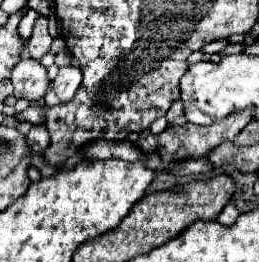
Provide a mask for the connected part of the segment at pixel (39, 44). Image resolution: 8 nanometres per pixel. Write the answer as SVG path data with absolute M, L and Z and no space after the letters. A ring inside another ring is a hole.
M41 16L37 22L35 22L35 28L33 28L33 34L31 38L27 40L27 48L29 48L29 54L31 58L43 58L49 50L51 50L51 34L47 30L47 18Z

